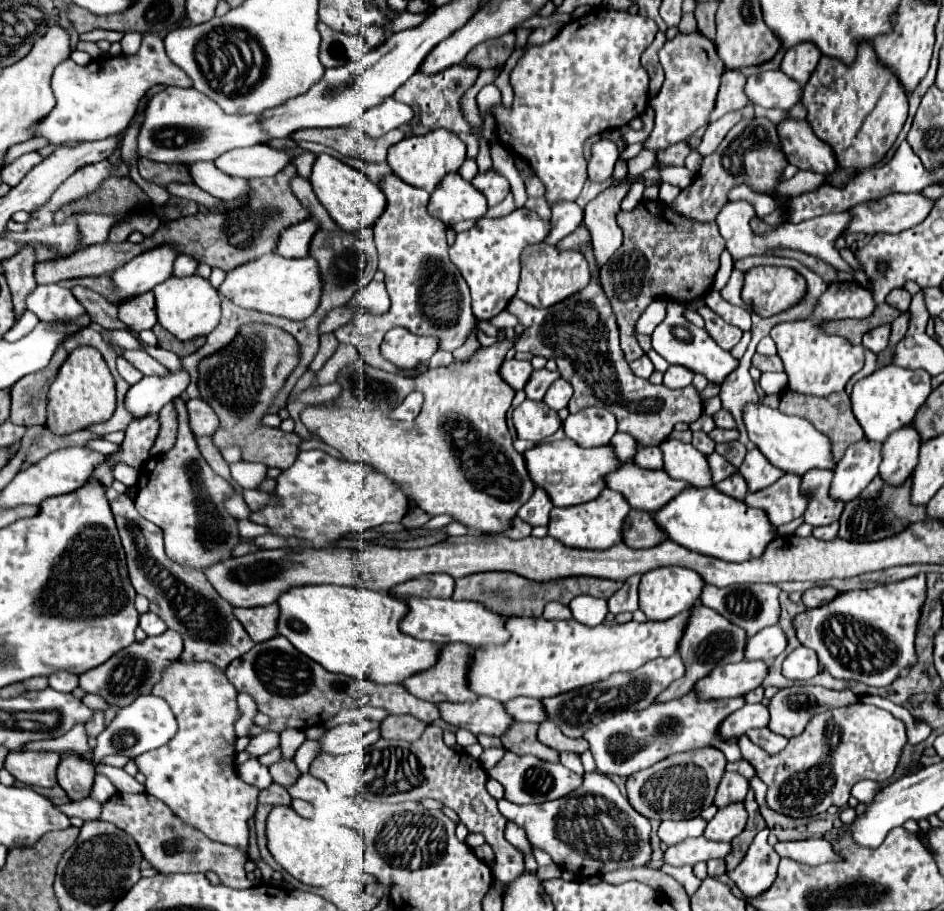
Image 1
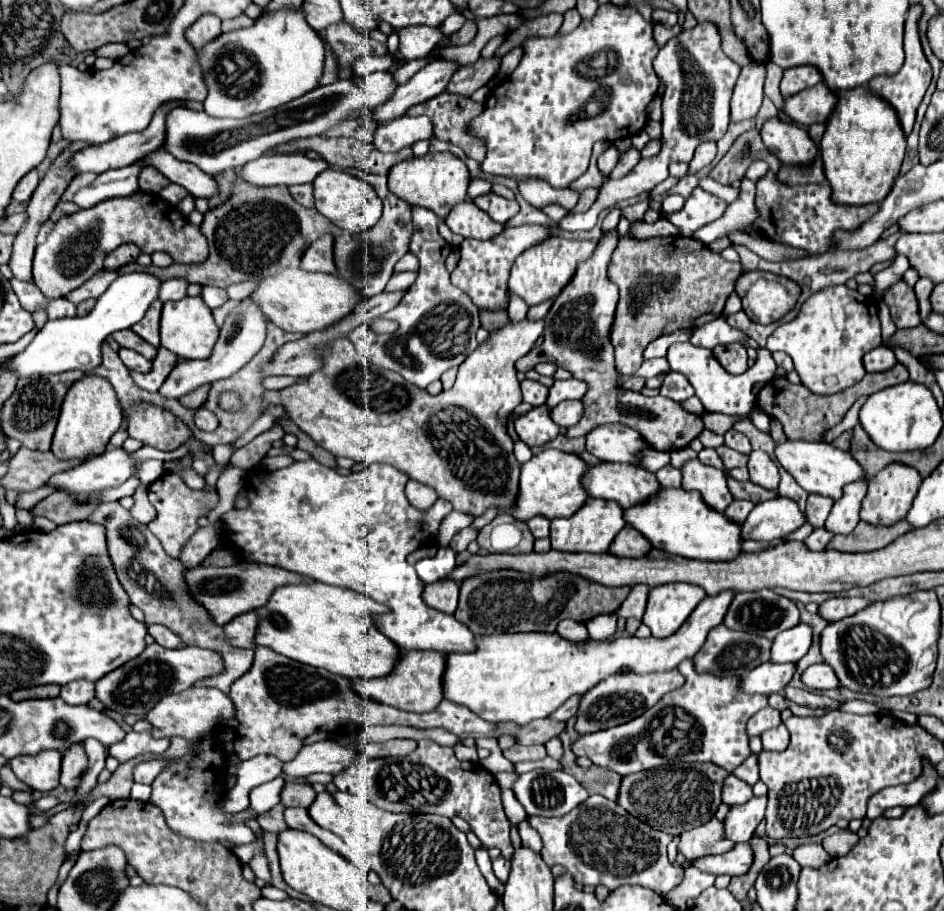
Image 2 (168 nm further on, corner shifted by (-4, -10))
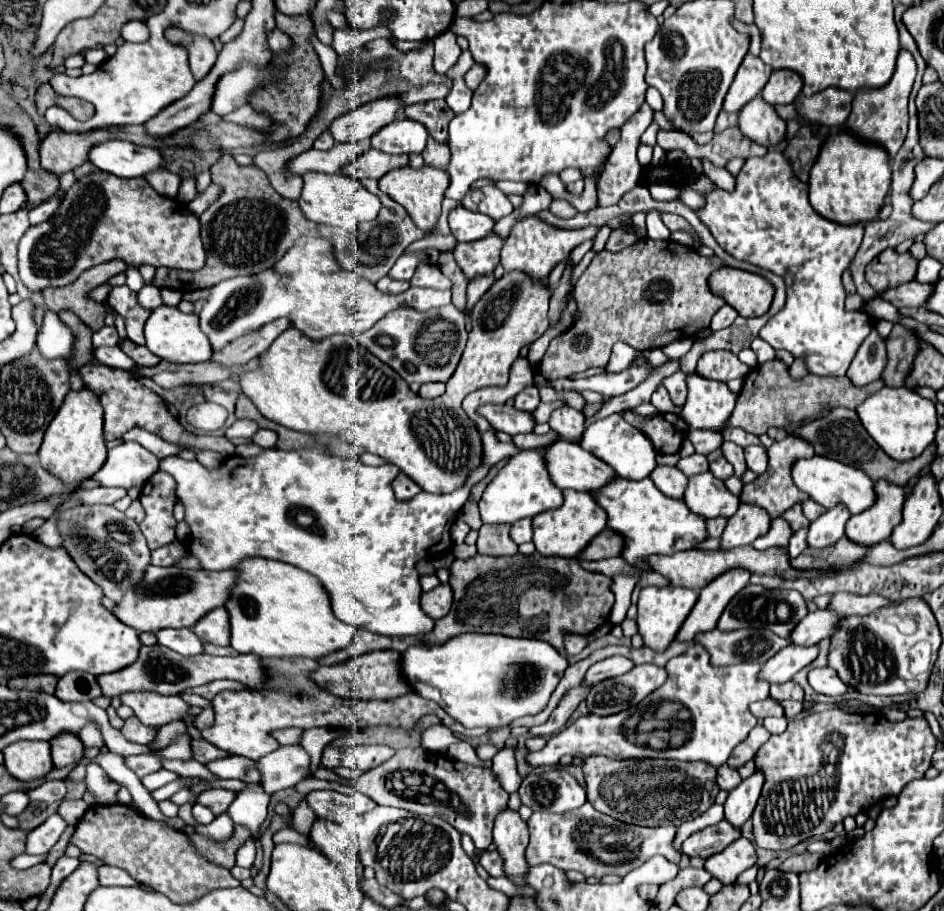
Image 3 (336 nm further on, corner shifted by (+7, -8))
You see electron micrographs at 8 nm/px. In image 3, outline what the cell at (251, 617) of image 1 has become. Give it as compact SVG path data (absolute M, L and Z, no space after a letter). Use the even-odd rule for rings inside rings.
M225 607L213 609L211 613L207 613L195 627L193 627L195 635L199 635L199 639L209 641L213 645L229 645L231 641L231 625L229 625L229 615Z

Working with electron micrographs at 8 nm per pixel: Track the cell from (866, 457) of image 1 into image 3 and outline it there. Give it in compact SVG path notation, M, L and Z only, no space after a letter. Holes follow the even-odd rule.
M839 503L839 507L831 507L829 511L825 511L819 519L815 519L809 525L807 545L815 547L815 549L835 545L837 539L841 539L845 535L845 523L847 523L849 515L851 513L847 511L847 507L843 507L843 503Z

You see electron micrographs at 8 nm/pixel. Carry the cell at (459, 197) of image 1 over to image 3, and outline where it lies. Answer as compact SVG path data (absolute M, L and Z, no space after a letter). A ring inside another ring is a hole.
M455 207L449 213L449 227L457 241L477 241L491 233L495 221L483 213L471 213L465 207Z

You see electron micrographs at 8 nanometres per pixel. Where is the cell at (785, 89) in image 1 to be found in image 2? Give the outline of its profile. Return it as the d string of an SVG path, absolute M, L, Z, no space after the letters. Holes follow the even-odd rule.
M818 83L810 89L804 89L802 93L796 93L794 97L786 99L784 113L798 125L814 125L814 123L826 123L832 109L838 103L838 95L826 89L824 83Z

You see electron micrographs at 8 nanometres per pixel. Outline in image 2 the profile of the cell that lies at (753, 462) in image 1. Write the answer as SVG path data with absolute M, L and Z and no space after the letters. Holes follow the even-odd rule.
M752 451L750 461L748 461L748 469L750 469L750 481L754 481L756 485L762 485L766 489L778 489L778 483L780 483L778 467L770 459L768 453Z

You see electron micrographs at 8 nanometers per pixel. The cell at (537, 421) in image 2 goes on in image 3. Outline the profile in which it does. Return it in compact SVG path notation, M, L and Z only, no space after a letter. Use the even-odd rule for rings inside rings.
M483 405L479 409L483 417L495 427L497 431L509 433L509 435L519 435L519 433L531 433L535 429L535 417L527 415L511 405Z

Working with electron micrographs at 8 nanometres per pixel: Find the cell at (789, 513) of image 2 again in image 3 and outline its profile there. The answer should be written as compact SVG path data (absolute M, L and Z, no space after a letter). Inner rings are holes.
M741 503L739 511L729 519L723 535L721 547L731 549L739 545L751 545L755 539L763 537L771 527L771 515L763 507Z

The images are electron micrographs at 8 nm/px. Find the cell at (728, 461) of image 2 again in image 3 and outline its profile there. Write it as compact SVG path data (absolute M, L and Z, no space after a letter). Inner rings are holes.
M719 457L719 459L715 459L713 463L711 463L711 473L715 475L715 477L719 477L719 479L727 479L727 477L731 477L733 475L733 465L725 459L725 457Z

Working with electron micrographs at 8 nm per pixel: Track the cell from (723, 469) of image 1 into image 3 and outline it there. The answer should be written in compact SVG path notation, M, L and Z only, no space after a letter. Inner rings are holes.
M789 433L783 441L775 441L771 445L771 461L769 467L763 475L759 475L753 483L743 485L743 491L739 495L741 503L753 503L759 505L763 509L767 509L767 513L771 517L779 517L785 509L793 507L795 503L803 503L807 499L807 495L803 491L799 491L791 479L791 463L799 457L811 457L815 451L809 443L805 443L805 439L799 439L795 433Z

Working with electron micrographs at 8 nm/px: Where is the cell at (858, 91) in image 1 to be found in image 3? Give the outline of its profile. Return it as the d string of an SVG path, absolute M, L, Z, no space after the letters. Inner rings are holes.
M843 127L829 135L811 167L809 177L809 201L811 207L835 223L865 223L873 221L883 207L883 201L891 189L889 155L883 155L879 147L867 147L859 139L851 139Z

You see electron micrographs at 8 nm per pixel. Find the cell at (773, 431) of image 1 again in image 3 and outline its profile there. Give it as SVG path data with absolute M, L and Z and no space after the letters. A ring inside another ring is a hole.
M813 455L811 459L797 459L791 465L791 477L803 493L807 493L813 501L823 505L825 509L831 509L837 503L845 503L849 507L849 511L855 515L855 513L861 513L867 507L871 507L875 501L873 479L869 479L863 471L859 471L851 465L843 465L843 463L823 457L823 455Z

